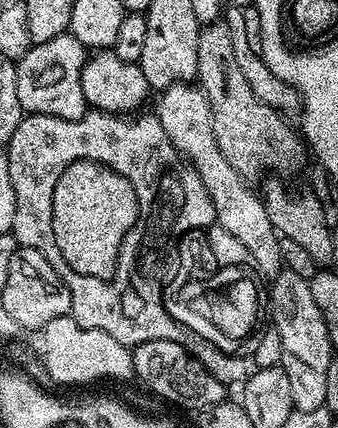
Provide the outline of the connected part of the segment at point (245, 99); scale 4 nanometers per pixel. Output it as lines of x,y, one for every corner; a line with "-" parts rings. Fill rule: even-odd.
223,23
206,25
199,35
199,63
197,64
196,80
199,88
205,92
211,107
213,116
213,130
215,131
215,143
219,143
219,151
223,151
223,159
235,167
235,171
241,177
254,179
264,169
273,169
278,174
293,173
305,161
307,157
307,145
302,134
293,130
294,126
285,118
279,116
274,109
267,107
247,87
247,79
243,79
243,71
239,71
235,63
235,51
231,48
231,31

